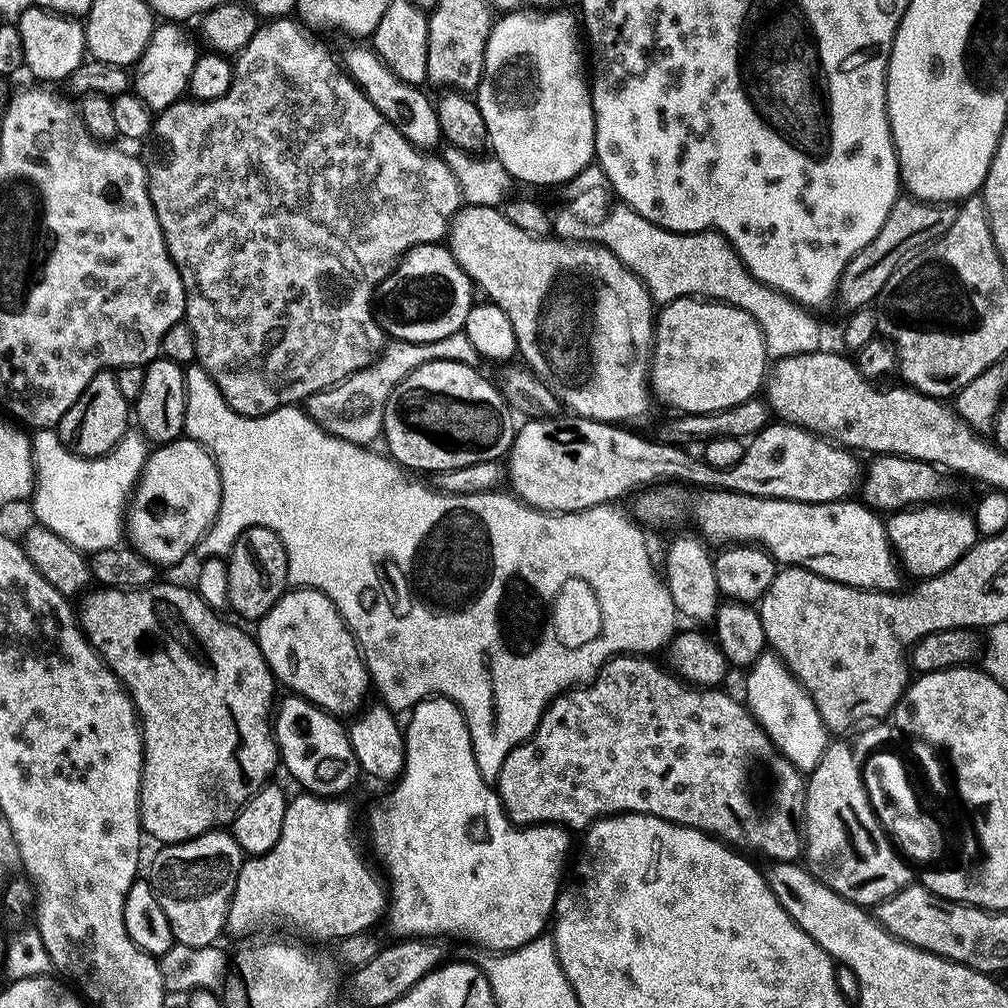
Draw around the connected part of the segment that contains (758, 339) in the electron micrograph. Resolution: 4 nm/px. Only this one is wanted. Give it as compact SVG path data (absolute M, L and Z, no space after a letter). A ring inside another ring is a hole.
M683 296L677 300L663 305L659 309L658 315L654 320L656 326L656 335L652 342L652 366L650 369L650 388L654 393L655 399L665 400L677 413L686 412L721 412L730 406L738 406L742 402L753 399L757 395L756 392L761 391L762 385L766 380L766 369L770 364L770 357L766 346L764 345L764 331L758 326L758 322L746 310L736 307L734 304L725 304L707 298L693 298Z

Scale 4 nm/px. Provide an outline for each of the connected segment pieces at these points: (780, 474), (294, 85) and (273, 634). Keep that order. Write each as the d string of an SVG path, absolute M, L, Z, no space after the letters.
M565 414L566 416L544 416L541 420L528 420L519 425L516 437L512 443L512 451L506 457L506 480L510 485L511 491L515 493L524 503L529 504L531 508L537 508L539 512L584 512L587 508L596 508L599 504L610 504L620 502L627 492L635 493L645 486L653 485L655 482L681 482L683 485L694 484L698 489L713 491L729 491L736 493L746 493L751 496L774 497L777 500L805 501L808 504L821 504L824 501L836 501L847 499L853 495L855 486L859 485L862 478L862 466L860 468L855 456L849 449L841 445L833 444L830 440L820 436L819 433L811 432L807 428L798 427L796 424L789 424L785 421L770 422L762 431L757 432L751 437L745 445L744 454L739 462L732 468L716 468L706 463L699 455L691 456L687 447L678 444L665 444L659 439L647 440L644 436L639 436L636 432L631 432L631 427L617 426L615 423L604 423L598 420L592 420L590 417L579 416L575 414Z
M272 18L272 19L269 19L269 20L268 20L268 21L267 21L267 22L264 22L264 23L261 23L261 24L260 24L260 25L259 25L259 27L257 27L257 30L256 30L256 33L255 33L255 34L254 34L254 36L253 36L253 37L252 37L252 38L250 38L250 42L246 42L246 46L245 46L245 47L244 47L244 48L241 48L241 49L240 49L240 51L239 51L239 52L237 52L237 53L235 53L235 56L234 56L234 67L233 67L233 69L232 69L232 85L230 85L230 86L229 86L229 87L228 87L228 89L227 89L227 90L226 90L226 94L222 94L222 95L221 95L221 96L219 96L219 97L218 97L218 98L214 98L214 99L213 99L213 100L202 100L202 101L198 101L198 100L193 100L193 99L191 99L191 98L181 98L181 99L179 99L179 100L177 100L177 102L176 102L176 103L174 103L174 104L171 104L171 105L169 105L169 107L168 107L168 108L167 108L167 109L165 109L165 110L164 110L164 111L161 111L161 112L160 112L160 113L159 113L159 115L157 115L157 116L156 116L156 117L155 117L155 120L154 120L154 140L157 140L157 142L158 142L158 143L160 143L160 144L164 144L164 143L165 143L165 144L164 144L164 149L162 149L162 150L161 150L161 152L160 152L160 153L158 153L158 154L157 154L157 156L156 156L156 157L154 157L154 158L153 158L153 160L152 160L152 161L151 161L151 160L150 160L150 159L149 159L149 160L148 160L148 161L147 161L147 164L146 164L146 167L147 167L147 170L148 170L148 193L149 193L149 194L150 194L150 202L154 202L154 210L155 210L155 211L156 211L156 213L157 213L157 214L158 214L158 222L159 222L159 223L160 223L160 225L161 225L161 226L162 226L162 234L163 234L163 235L164 235L164 241L165 241L165 242L166 242L166 246L167 246L167 247L168 247L168 253L169 253L169 254L170 254L170 258L171 258L171 259L172 259L172 261L173 261L173 262L174 262L174 266L175 266L175 267L176 267L176 269L177 269L177 270L178 270L178 274L179 274L179 275L180 275L180 277L181 277L181 278L182 278L182 286L183 286L183 287L184 287L184 307L185 307L185 309L186 309L186 321L187 321L187 322L188 322L188 324L189 324L189 326L190 326L190 329L192 329L192 330L193 330L193 334L194 334L194 338L195 338L195 339L196 339L196 360L197 360L197 361L198 361L198 362L199 362L199 364L200 364L200 365L202 365L202 366L203 366L203 367L204 367L204 369L206 369L206 371L208 371L208 373L209 373L209 374L210 374L210 378L214 378L214 382L215 382L215 383L216 383L216 385L217 385L217 386L218 386L218 390L219 390L219 391L220 391L220 393L222 393L222 395L223 395L223 396L224 396L224 397L225 397L225 398L226 398L226 402L227 402L227 403L228 403L228 405L230 405L230 406L231 406L231 408L233 408L233 409L234 409L234 411L235 411L235 412L237 412L237 413L238 413L238 414L242 414L242 415L243 415L243 416L261 416L261 415L262 415L262 414L270 414L270 413L271 413L271 412L273 412L273 411L274 411L274 410L278 410L278 409L279 409L279 408L286 408L286 407L289 407L289 406L296 406L296 405L299 405L299 404L300 404L300 403L301 403L301 402L304 402L304 401L307 401L307 399L308 399L308 397L310 397L310 396L315 396L315 395L316 395L316 393L317 393L317 392L324 392L324 391L325 391L325 390L327 390L327 389L328 389L328 388L332 388L332 387L333 387L333 386L334 386L334 385L335 385L335 384L338 384L338 383L340 383L340 381L341 381L341 380L345 380L345 378L346 378L346 377L348 377L348 376L353 376L353 374L355 374L355 373L356 373L356 372L361 372L361 371L362 371L362 369L364 369L364 368L370 368L370 367L372 367L372 365L373 365L373 364L375 364L375 363L377 363L377 361L379 361L379 360L380 360L380 359L381 359L381 356L382 356L382 353L380 353L380 351L382 351L382 350L383 350L383 348L384 348L384 340L385 340L385 341L386 341L386 333L385 333L385 331L384 331L384 329L383 329L383 328L381 328L381 327L380 327L380 322L379 322L379 319L377 319L377 317L376 317L376 316L375 316L375 315L374 315L374 308L373 308L373 312L372 312L372 295L374 295L374 294L375 294L375 292L376 292L376 287L378 287L378 286L379 286L379 284L380 284L380 283L382 283L382 282L383 282L383 280L384 280L384 283L385 283L385 281L387 281L387 280L388 280L388 279L389 279L389 277L391 277L391 275L392 275L392 273L393 273L393 272L395 272L395 271L396 271L396 269L397 269L397 267L398 267L398 265L399 265L399 262L400 262L400 259L402 259L402 257L404 257L404 256L405 256L405 254L407 254L407 252L409 252L409 250L410 250L410 249L412 249L412 248L417 248L417 247L418 247L418 246L422 246L422 245L423 245L423 244L438 244L438 243L441 243L441 241L443 241L443 240L444 240L444 239L445 239L445 237L447 237L447 234L448 234L448 229L449 229L449 228L451 228L451 227L452 227L452 219L453 219L453 218L455 218L455 216L456 216L456 213L457 213L457 212L459 212L459 211L460 211L460 209L461 209L461 207L462 207L462 199L461 199L461 195L460 195L460 190L459 190L459 186L458 186L458 182L456 182L456 181L455 181L455 178L454 178L454 174L452 174L452 173L451 173L451 171L450 171L450 170L449 170L449 169L448 169L448 167L447 167L447 165L446 165L446 164L445 164L445 163L444 163L444 161L443 161L443 159L441 159L441 157L440 157L440 156L439 156L439 155L436 155L436 156L430 156L430 155L434 155L434 154L425 154L425 153L424 153L424 152L423 152L423 151L420 151L420 150L418 150L418 149L417 149L417 147L416 147L416 146L415 146L415 145L413 145L413 144L411 144L411 143L410 143L410 141L408 141L408 140L407 140L407 139L406 139L406 137L404 137L404 136L403 136L403 135L402 135L402 134L401 134L401 133L400 133L400 132L399 132L399 130L397 130L397 129L396 129L396 128L395 128L395 126L394 126L394 125L392 125L392 124L391 124L391 123L390 123L390 121L388 121L388 120L387 120L387 119L386 119L386 118L384 118L384 117L383 117L383 116L382 116L382 114L380 114L380 113L379 113L379 112L378 112L378 110L376 110L376 109L375 109L375 108L374 108L374 106L373 106L373 105L372 105L372 104L371 104L371 102L370 102L370 100L369 100L369 98L367 98L367 96L366 96L366 94L365 94L365 93L364 93L364 92L362 92L362 91L361 91L361 90L360 90L360 88L359 88L359 87L357 87L357 85L356 85L356 83L355 83L355 81L353 81L353 80L352 80L352 79L351 79L351 77L349 77L349 76L348 76L348 73L347 73L347 72L346 72L346 71L345 71L345 70L344 70L344 68L343 68L343 67L342 67L342 64L341 64L341 61L340 61L340 60L339 60L339 59L337 59L337 57L336 57L336 60L335 60L335 58L334 58L334 57L332 57L332 56L331 56L331 54L330 54L330 53L328 53L328 48L327 48L327 46L326 46L326 45L324 45L324 44L319 44L319 42L318 42L318 41L316 41L316 40L311 40L311 38L310 38L310 37L308 37L308 36L307 36L307 35L308 35L308 36L311 36L311 35L309 35L309 33L308 33L308 32L307 32L307 31L306 31L306 30L305 30L305 28L304 28L304 26L303 26L303 25L302 25L302 24L300 24L300 23L298 23L298 22L297 22L297 21L296 21L296 20L295 20L295 19L292 19L292 18Z
M297 587L285 591L278 602L268 604L268 612L260 617L255 628L256 645L283 687L285 684L295 695L304 696L310 703L340 718L351 717L365 703L368 688L370 692L370 677L360 645L324 592Z

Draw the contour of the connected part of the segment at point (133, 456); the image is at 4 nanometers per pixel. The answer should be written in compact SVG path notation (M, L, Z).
M37 429L31 437L32 461L36 467L36 482L30 497L35 523L46 526L58 534L58 538L66 538L75 548L85 554L93 554L107 548L117 547L126 532L126 513L130 507L132 494L148 461L150 444L139 431L129 430L118 442L118 446L105 456L80 456L70 451L61 442L55 429Z

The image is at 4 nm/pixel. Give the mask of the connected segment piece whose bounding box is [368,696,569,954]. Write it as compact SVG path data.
M430 696L427 700L420 700L410 710L412 716L406 720L406 727L404 728L404 770L402 775L395 781L393 790L389 796L384 797L378 801L377 804L372 804L368 808L368 836L372 839L372 848L376 851L378 859L384 863L384 868L388 871L386 875L387 883L390 885L390 899L386 909L386 924L393 928L397 932L397 937L400 938L449 938L448 936L465 936L468 940L473 940L476 944L481 944L484 948L492 948L493 953L499 954L502 952L513 952L515 948L520 948L524 944L529 944L531 940L536 939L549 927L550 921L553 919L556 910L556 898L560 895L562 887L562 879L560 880L560 867L564 864L564 851L568 848L568 836L569 833L565 831L559 824L537 824L535 826L517 826L509 820L508 815L505 814L503 806L500 804L500 798L496 795L495 787L489 781L483 780L480 776L480 771L476 765L476 759L474 758L474 750L472 749L472 743L468 737L466 728L463 723L457 722L457 724L448 724L448 708L450 708L450 702L444 696Z

